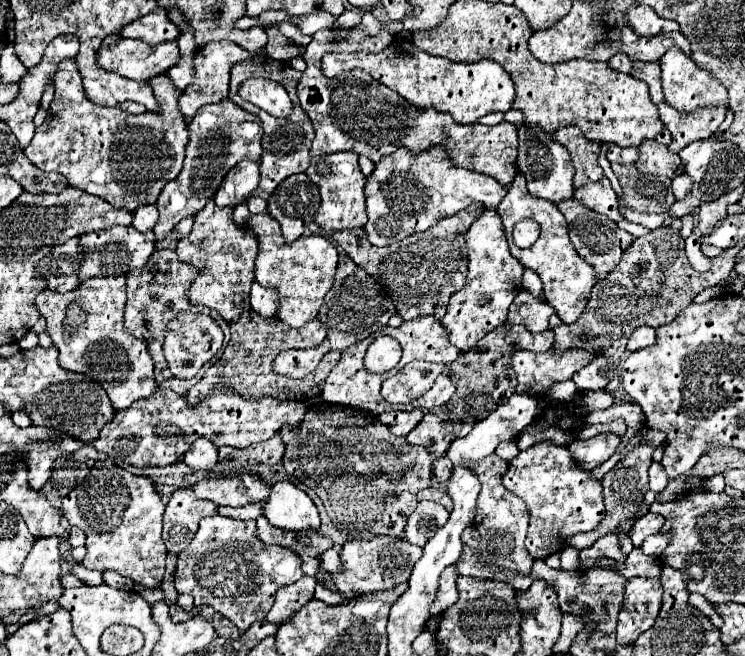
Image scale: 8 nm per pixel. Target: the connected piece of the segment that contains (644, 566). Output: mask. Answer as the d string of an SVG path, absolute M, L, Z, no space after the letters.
M634 549L624 563L620 563L620 573L624 577L658 577L660 575L660 563L656 559L650 559L640 549Z

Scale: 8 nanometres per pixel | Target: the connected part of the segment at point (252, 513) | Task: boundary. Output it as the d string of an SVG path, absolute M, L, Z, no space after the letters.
M248 503L244 507L218 507L220 515L234 519L258 519L262 515L262 503Z

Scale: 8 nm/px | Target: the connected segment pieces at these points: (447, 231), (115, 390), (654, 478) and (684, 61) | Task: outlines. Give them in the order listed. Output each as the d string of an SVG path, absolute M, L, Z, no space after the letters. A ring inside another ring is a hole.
M472 203L468 209L438 221L432 229L424 233L416 233L404 241L398 241L390 247L374 247L366 239L364 229L340 229L332 233L332 243L336 243L358 267L362 267L368 275L376 277L376 281L388 291L392 303L396 305L398 315L404 321L432 315L442 319L446 313L448 299L452 293L460 291L468 271L466 259L466 241L464 235L468 227L480 217L484 205Z
M126 277L88 279L70 293L52 293L50 289L44 289L36 297L36 307L46 319L46 331L60 351L60 365L68 371L84 373L92 381L98 381L108 393L116 411L130 407L138 399L148 399L156 391L154 365L152 357L148 357L144 341L136 341L136 337L126 333L122 325L124 305ZM70 303L80 305L80 309L86 313L86 321L74 331L64 329L66 309Z
M652 463L648 473L650 473L650 489L656 489L656 491L660 491L660 489L664 489L664 487L666 487L666 483L668 483L668 477L666 477L666 473L664 473L664 467L662 467L660 463Z
M668 49L668 53L660 59L660 69L662 69L662 89L664 89L664 99L670 107L678 111L696 111L700 107L718 107L718 105L728 105L728 93L716 81L710 73L704 73L688 55L680 53L680 49Z

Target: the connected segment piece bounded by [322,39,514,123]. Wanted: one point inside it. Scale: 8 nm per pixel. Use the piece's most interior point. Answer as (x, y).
(467, 91)

